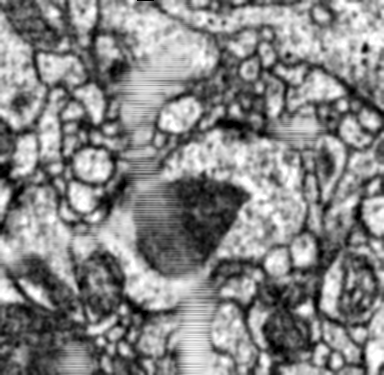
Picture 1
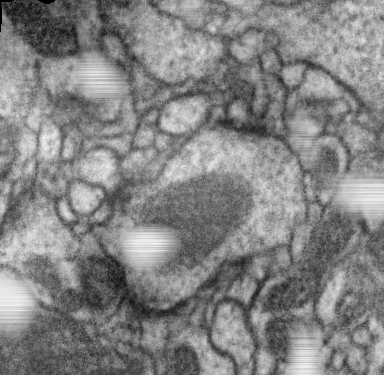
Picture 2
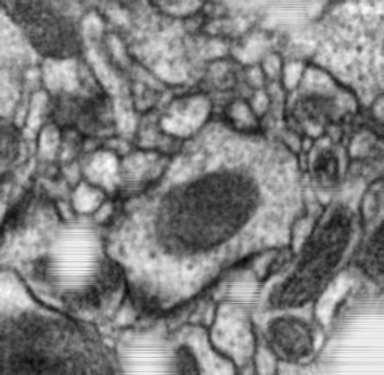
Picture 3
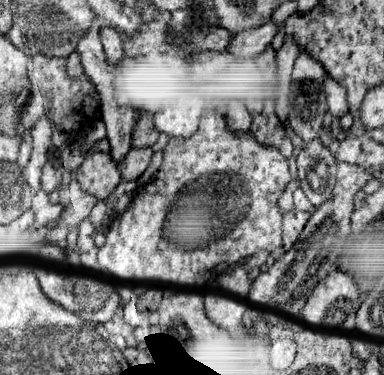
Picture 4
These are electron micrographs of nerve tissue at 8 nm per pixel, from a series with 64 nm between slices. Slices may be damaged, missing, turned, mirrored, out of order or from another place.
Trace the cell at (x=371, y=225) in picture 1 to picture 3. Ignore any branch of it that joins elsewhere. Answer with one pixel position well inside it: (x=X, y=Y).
(x=369, y=205)

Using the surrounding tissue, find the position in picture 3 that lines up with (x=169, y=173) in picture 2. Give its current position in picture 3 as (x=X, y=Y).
(x=169, y=173)

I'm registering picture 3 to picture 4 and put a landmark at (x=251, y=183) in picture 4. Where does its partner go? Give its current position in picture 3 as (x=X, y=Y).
(x=261, y=180)

